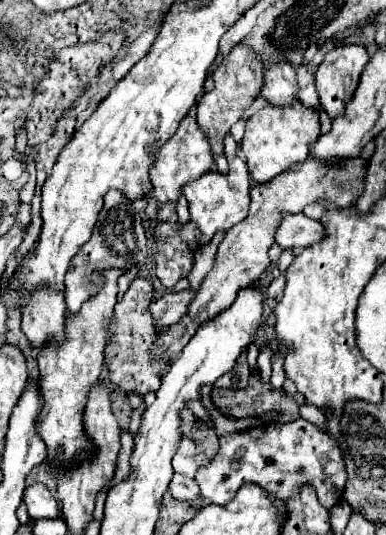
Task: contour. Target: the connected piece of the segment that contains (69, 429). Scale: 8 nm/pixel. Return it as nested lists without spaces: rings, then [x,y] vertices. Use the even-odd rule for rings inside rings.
[[[121,270],[105,272],[103,290],[97,296],[93,296],[93,300],[85,302],[77,314],[67,314],[65,344],[61,348],[43,348],[37,356],[39,392],[43,398],[41,416],[37,418],[37,434],[41,436],[41,440],[45,440],[49,452],[49,458],[45,460],[47,466],[57,472],[73,470],[85,458],[91,460],[95,456],[95,444],[93,440],[89,440],[83,426],[83,412],[89,400],[89,392],[101,380],[101,372],[105,366],[103,350],[109,338],[113,306],[117,302],[117,278],[121,274]]]

